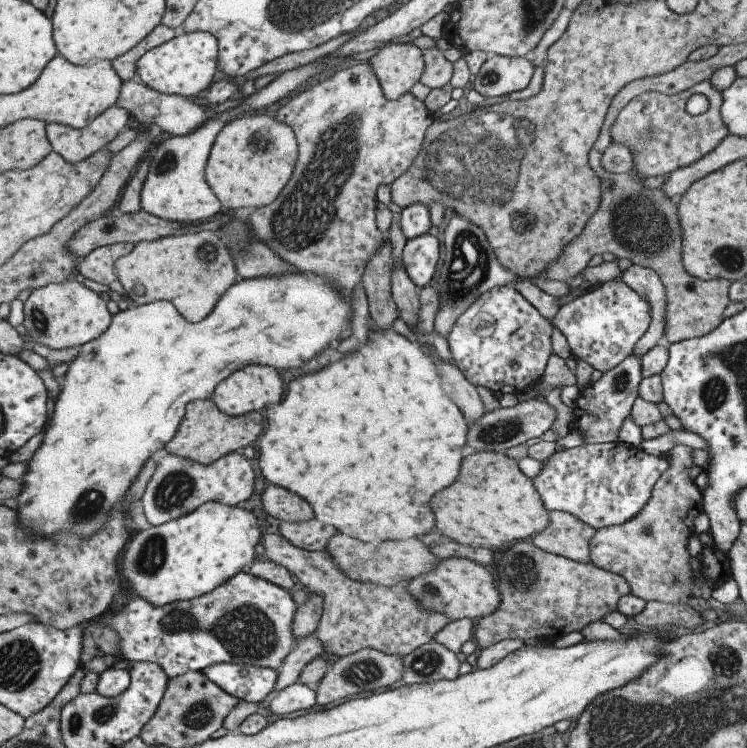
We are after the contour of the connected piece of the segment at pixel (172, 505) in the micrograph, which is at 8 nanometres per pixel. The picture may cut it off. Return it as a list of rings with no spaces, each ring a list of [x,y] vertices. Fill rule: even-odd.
[[[241,452],[220,456],[214,463],[203,466],[198,462],[168,454],[159,464],[140,498],[145,520],[152,527],[164,522],[185,516],[198,506],[209,501],[235,507],[239,502],[247,500],[253,492],[253,470]]]

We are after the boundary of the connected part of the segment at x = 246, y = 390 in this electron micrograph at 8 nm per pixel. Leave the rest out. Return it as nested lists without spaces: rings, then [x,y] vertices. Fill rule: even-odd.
[[[245,366],[237,372],[233,372],[231,376],[227,376],[223,382],[219,382],[210,399],[222,413],[236,417],[253,411],[259,412],[261,408],[265,408],[269,404],[277,404],[281,400],[281,396],[283,396],[283,384],[281,384],[281,378],[277,376],[277,372],[273,368]]]

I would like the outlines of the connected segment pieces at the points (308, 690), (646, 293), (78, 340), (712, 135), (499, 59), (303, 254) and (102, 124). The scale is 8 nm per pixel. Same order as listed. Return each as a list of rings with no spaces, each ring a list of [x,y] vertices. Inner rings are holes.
[[[295,681],[271,695],[266,703],[273,714],[285,716],[313,708],[313,704],[316,703],[315,695],[314,688]]]
[[[631,263],[626,270],[621,272],[620,277],[620,280],[631,290],[648,302],[650,308],[649,326],[630,352],[640,360],[650,347],[654,347],[659,342],[659,338],[664,334],[666,291],[658,274],[653,269],[644,266]]]
[[[67,279],[62,283],[51,283],[32,290],[25,302],[24,319],[25,335],[31,343],[43,344],[51,350],[75,348],[101,336],[107,328],[112,315],[105,307],[105,301],[99,294],[85,288],[81,282]]]
[[[709,80],[694,84],[691,88],[674,95],[664,95],[656,92],[641,93],[632,98],[617,114],[610,128],[610,140],[613,143],[625,145],[632,153],[632,172],[638,178],[668,175],[675,169],[687,166],[717,146],[728,134],[724,127],[718,108],[721,104],[720,92],[712,88]],[[692,94],[703,94],[708,100],[708,108],[698,115],[689,115],[685,111],[685,102]]]
[[[489,55],[471,77],[472,89],[484,96],[485,101],[505,96],[524,89],[529,84],[533,69],[534,66],[523,57]]]
[[[367,63],[353,64],[349,68],[337,70],[331,78],[317,81],[316,84],[307,88],[305,92],[299,90],[291,96],[288,96],[280,103],[280,108],[277,110],[274,119],[281,124],[289,125],[294,132],[297,143],[297,158],[294,164],[293,172],[287,181],[287,184],[279,191],[279,194],[265,206],[256,208],[255,211],[246,218],[246,223],[250,231],[258,238],[261,239],[266,247],[278,254],[285,263],[299,268],[303,272],[313,272],[317,276],[321,276],[323,280],[327,280],[329,284],[333,284],[339,292],[351,292],[355,286],[358,285],[362,278],[362,272],[366,260],[380,247],[380,244],[385,240],[385,236],[377,229],[374,218],[374,208],[376,205],[375,190],[377,186],[389,186],[401,173],[404,173],[409,165],[413,162],[415,156],[419,152],[424,132],[432,123],[432,115],[423,106],[422,102],[418,99],[410,99],[409,96],[398,103],[392,103],[387,100],[377,84],[376,76],[372,73],[372,68]]]
[[[111,105],[83,128],[47,123],[45,134],[52,151],[59,153],[65,162],[75,164],[105,148],[126,126],[127,118],[129,114],[125,109]]]

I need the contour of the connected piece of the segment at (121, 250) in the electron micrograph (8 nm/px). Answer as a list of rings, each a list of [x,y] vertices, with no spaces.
[[[113,243],[86,254],[79,262],[77,270],[82,278],[88,278],[97,282],[97,284],[105,284],[108,286],[116,279],[113,265],[116,260],[125,256],[134,247],[131,243]]]

